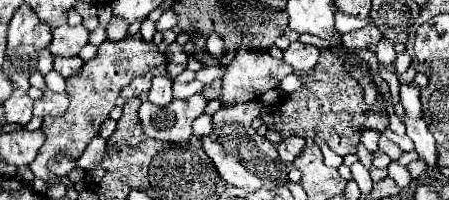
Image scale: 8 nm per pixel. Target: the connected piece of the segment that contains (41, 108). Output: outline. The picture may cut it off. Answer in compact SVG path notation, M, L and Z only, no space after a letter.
M44 88L44 96L34 102L34 116L46 118L46 116L60 116L68 108L68 94L56 94Z

